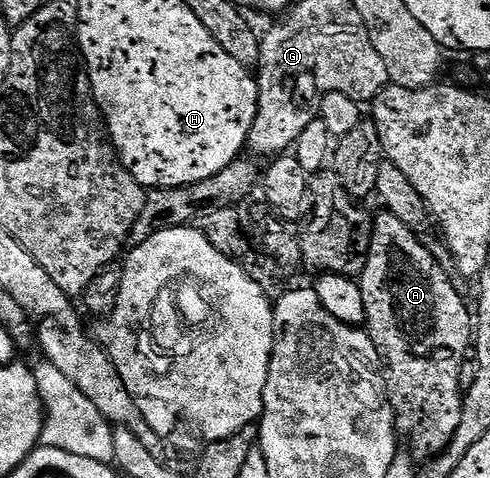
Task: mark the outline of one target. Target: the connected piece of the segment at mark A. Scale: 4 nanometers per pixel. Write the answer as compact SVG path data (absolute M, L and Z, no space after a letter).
M381 210L379 214L380 216L377 214L375 218L373 218L372 240L370 241L370 249L368 250L368 260L364 266L364 271L358 276L360 292L362 293L362 305L366 305L364 323L366 324L368 336L374 341L376 352L380 354L384 386L388 393L388 402L392 404L392 413L396 417L396 430L399 438L403 440L403 442L404 439L408 442L409 448L407 447L407 450L410 452L413 460L421 461L420 459L424 459L423 461L431 461L447 450L462 415L464 392L460 390L460 377L462 375L462 365L466 362L466 356L469 354L472 345L474 319L470 314L469 304L468 307L464 304L463 297L456 292L455 285L448 280L449 272L433 257L428 246L398 217L394 217L394 213Z

